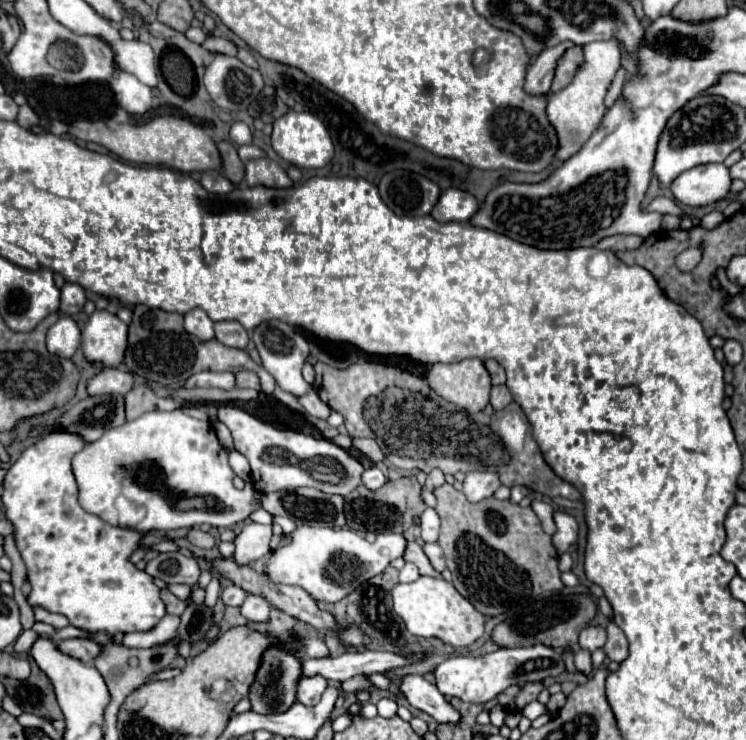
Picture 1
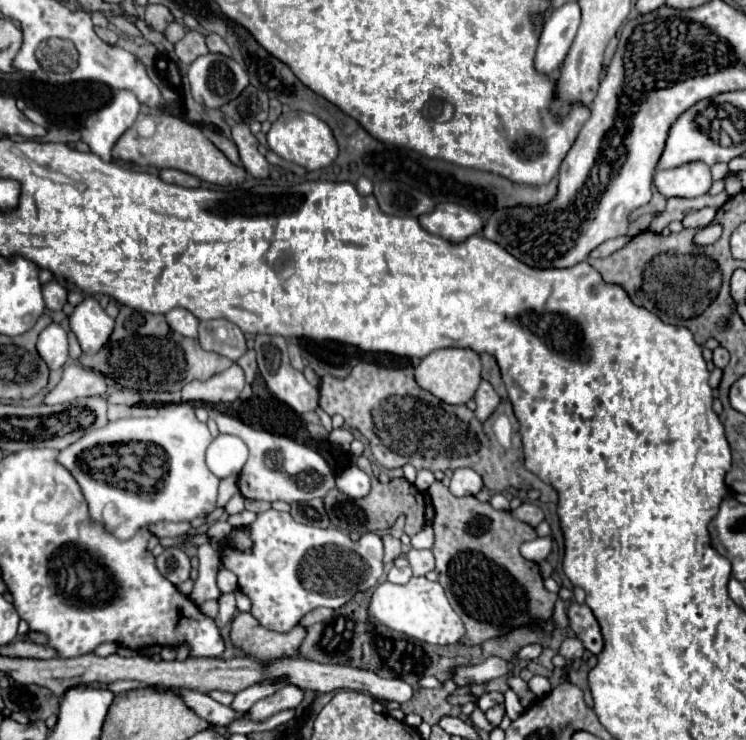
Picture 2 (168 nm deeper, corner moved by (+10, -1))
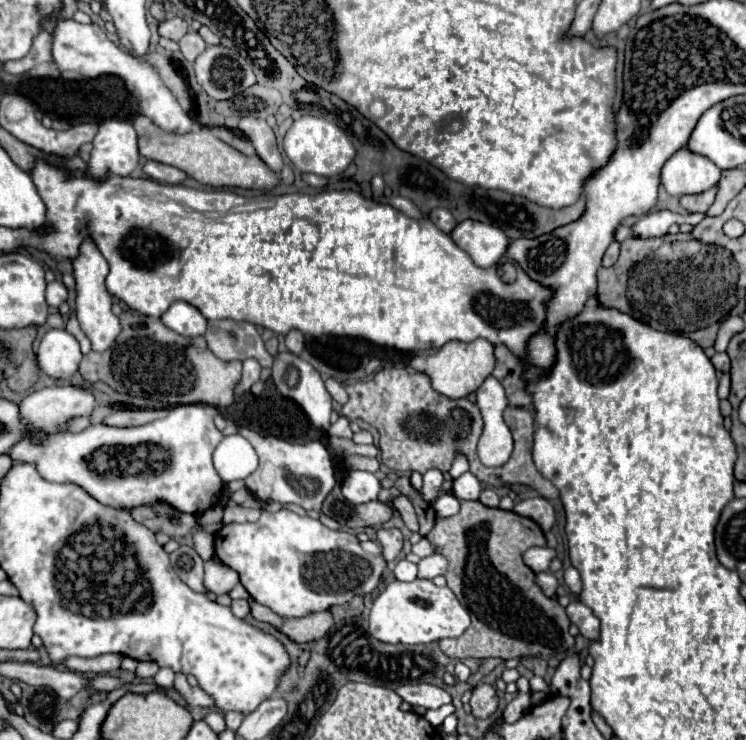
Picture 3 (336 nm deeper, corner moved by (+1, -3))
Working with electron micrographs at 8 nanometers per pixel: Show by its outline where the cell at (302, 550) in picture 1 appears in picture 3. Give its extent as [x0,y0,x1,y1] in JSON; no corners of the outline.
[214,510,386,618]

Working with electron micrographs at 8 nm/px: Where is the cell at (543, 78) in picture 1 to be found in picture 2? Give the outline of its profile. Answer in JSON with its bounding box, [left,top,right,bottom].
[535,2,581,76]

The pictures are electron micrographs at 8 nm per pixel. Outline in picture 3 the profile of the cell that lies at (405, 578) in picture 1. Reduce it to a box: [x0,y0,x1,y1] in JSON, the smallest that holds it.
[394,560,418,582]

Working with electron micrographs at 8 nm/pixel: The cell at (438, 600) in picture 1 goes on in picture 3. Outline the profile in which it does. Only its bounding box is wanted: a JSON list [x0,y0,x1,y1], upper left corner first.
[370,580,470,644]

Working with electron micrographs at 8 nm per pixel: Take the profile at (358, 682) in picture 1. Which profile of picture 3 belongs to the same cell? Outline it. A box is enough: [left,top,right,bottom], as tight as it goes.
[396,684,452,708]

